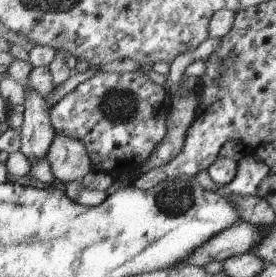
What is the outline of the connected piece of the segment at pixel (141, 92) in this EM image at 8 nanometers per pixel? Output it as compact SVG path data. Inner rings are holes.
M139 69L122 74L97 73L79 83L50 108L49 124L53 128L53 134L71 136L83 144L90 160L91 171L104 172L114 180L121 174L137 170L163 140L168 102L169 91L166 87L154 84Z

